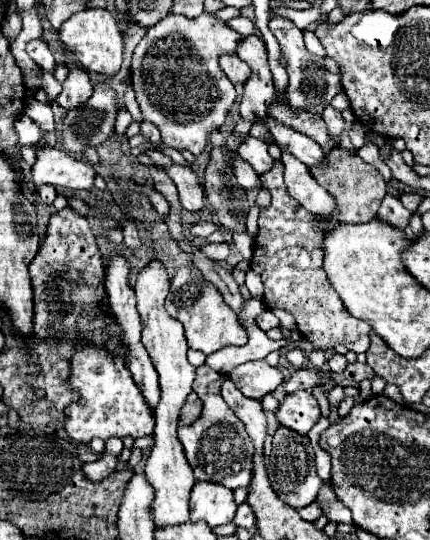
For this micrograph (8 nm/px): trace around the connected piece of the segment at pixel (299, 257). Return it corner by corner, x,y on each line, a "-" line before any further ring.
274,163
268,173
260,175
260,181
262,187
270,189
272,205
260,211
260,231
256,235
256,249
250,267
262,277
264,303
268,309
284,309
292,313
298,331
318,349
344,345
354,353
366,353
370,345
370,325
354,319
346,311
338,293
330,285
326,271
322,269
324,229
318,229
316,217
286,193
282,163

